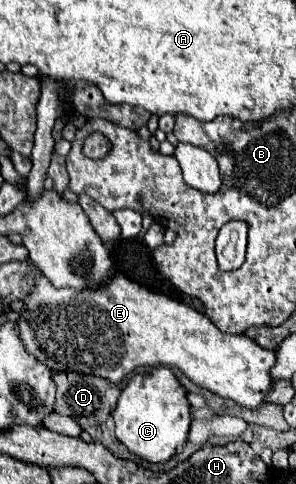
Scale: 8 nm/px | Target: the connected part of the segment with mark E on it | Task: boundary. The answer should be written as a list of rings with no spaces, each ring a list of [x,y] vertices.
[[[116,272],[116,276],[110,276],[110,280],[102,288],[86,288],[80,292],[54,288],[44,274],[36,274],[36,286],[28,292],[28,296],[24,296],[22,302],[24,310],[20,312],[20,318],[16,322],[20,330],[20,340],[36,360],[40,360],[54,372],[92,374],[118,384],[138,366],[176,366],[196,386],[222,398],[230,398],[244,408],[260,406],[272,384],[272,378],[268,374],[272,364],[276,362],[272,350],[260,348],[244,334],[220,332],[214,324],[210,324],[204,314],[170,296],[150,292],[144,286],[128,280],[120,272]]]

